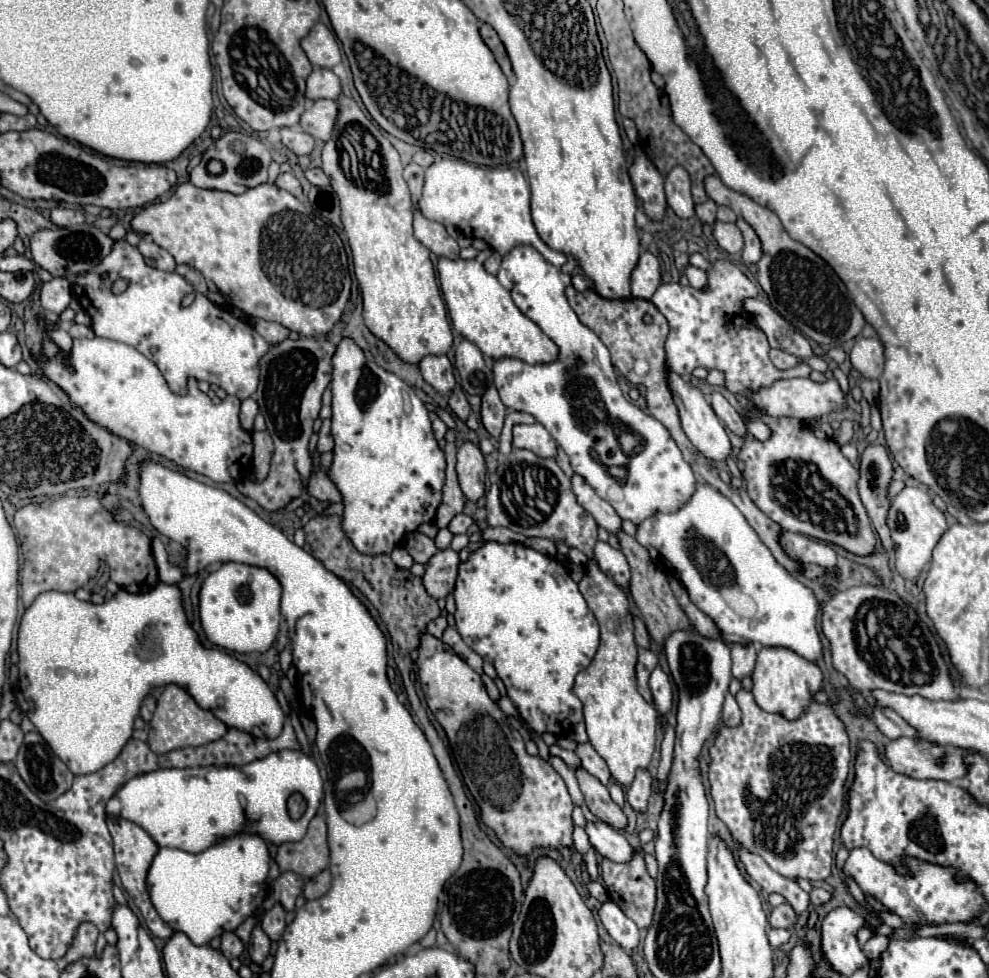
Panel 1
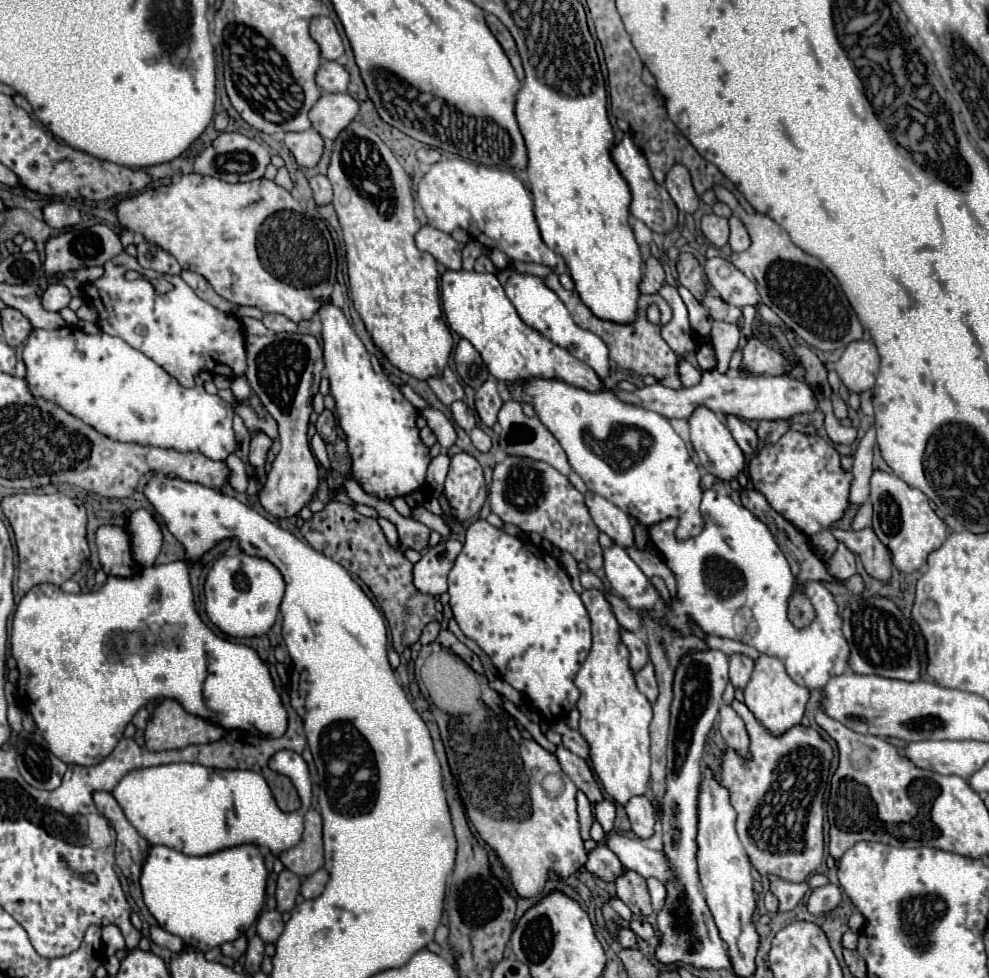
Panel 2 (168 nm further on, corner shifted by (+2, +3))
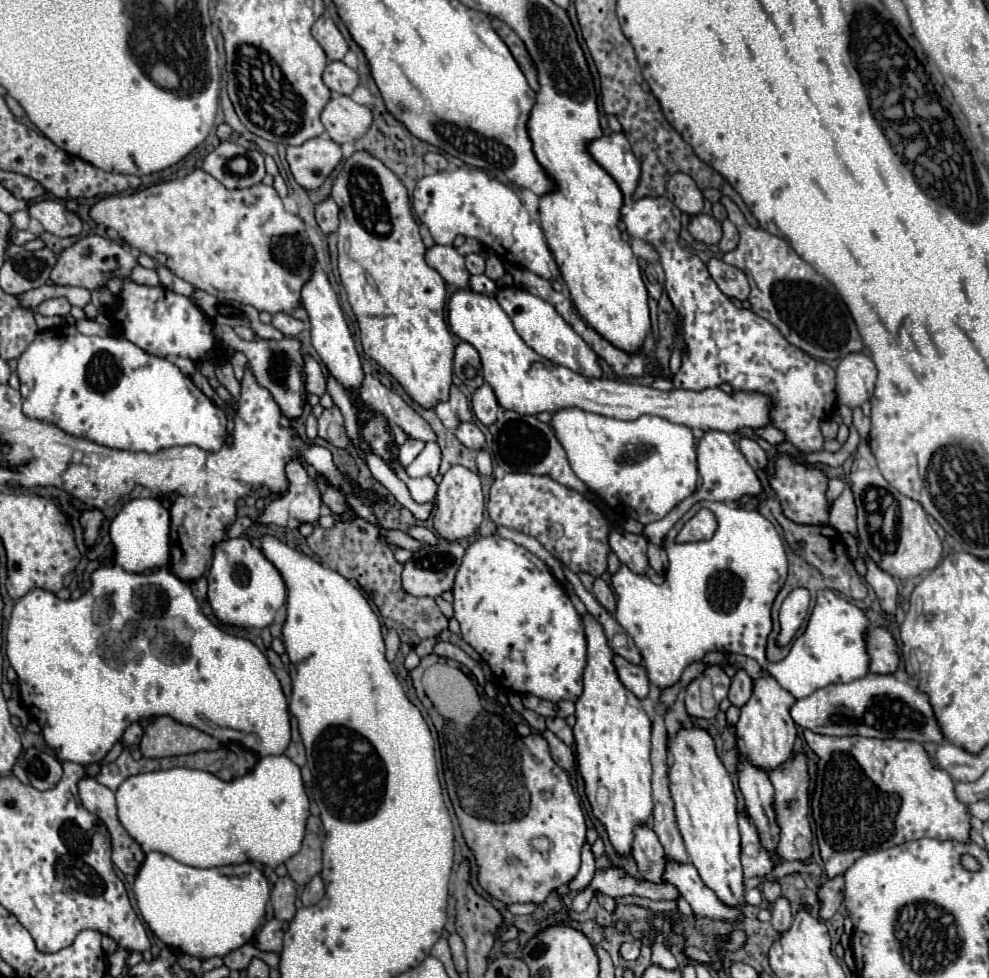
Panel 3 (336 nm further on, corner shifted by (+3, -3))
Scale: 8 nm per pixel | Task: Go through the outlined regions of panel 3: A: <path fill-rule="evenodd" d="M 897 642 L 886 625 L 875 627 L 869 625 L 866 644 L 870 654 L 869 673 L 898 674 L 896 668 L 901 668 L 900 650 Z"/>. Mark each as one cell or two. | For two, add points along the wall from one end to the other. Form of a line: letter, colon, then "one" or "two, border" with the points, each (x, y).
A: one

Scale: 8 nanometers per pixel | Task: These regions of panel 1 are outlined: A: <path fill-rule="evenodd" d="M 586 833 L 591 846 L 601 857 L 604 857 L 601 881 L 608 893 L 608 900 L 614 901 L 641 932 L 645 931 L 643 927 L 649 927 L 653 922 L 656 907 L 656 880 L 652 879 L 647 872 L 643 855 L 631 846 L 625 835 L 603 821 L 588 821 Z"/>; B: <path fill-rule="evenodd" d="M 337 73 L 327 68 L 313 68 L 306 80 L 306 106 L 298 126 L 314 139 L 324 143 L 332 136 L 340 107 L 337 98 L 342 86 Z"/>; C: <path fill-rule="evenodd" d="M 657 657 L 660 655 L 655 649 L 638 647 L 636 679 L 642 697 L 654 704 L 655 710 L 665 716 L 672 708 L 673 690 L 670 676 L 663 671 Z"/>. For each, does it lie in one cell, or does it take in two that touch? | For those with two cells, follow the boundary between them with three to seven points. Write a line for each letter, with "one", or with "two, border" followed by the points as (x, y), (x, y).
A: two, border (637, 852), (626, 862), (614, 862), (604, 858)
B: two, border (335, 100), (317, 98), (308, 101)
C: two, border (658, 662), (647, 680), (653, 703)

